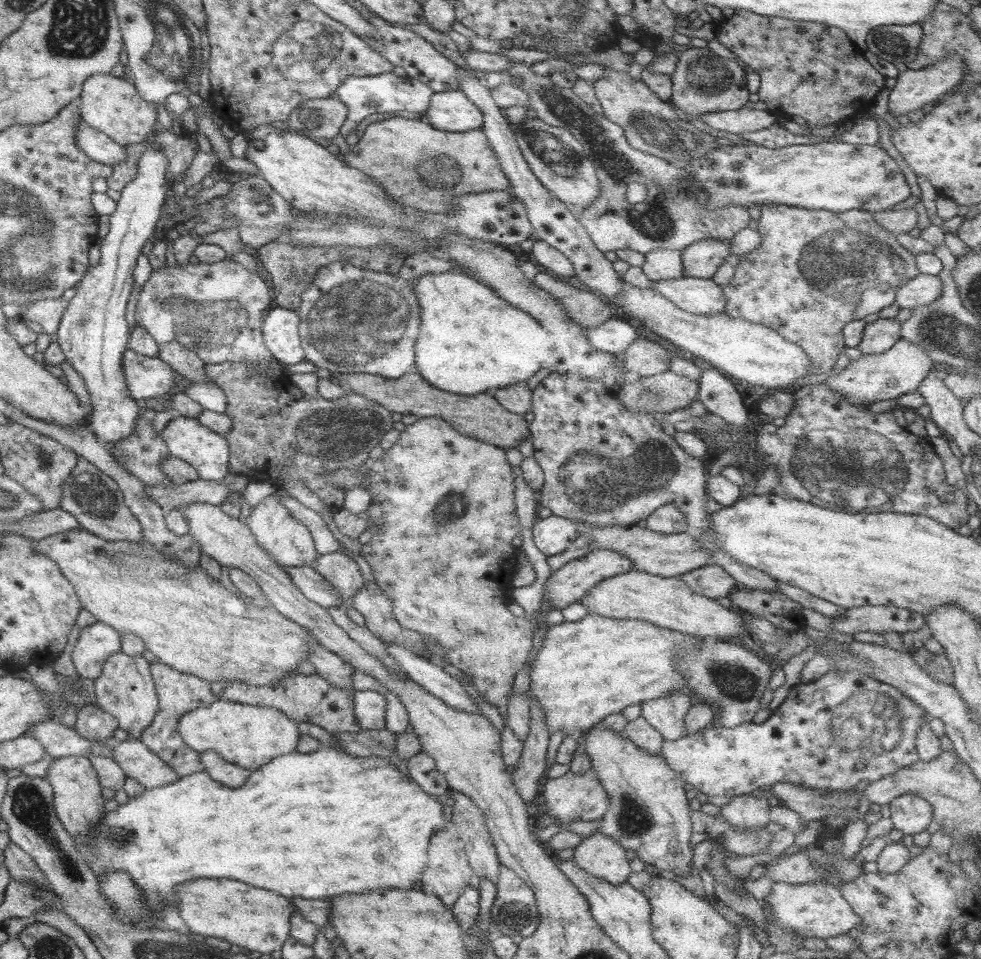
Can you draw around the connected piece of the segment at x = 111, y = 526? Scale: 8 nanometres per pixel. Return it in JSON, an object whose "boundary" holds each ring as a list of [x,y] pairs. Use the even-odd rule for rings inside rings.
{"boundary":[[[78,457],[76,469],[62,483],[60,509],[76,517],[78,527],[108,541],[128,541],[144,544],[144,532],[138,519],[126,507],[117,482],[102,473],[94,464]]]}

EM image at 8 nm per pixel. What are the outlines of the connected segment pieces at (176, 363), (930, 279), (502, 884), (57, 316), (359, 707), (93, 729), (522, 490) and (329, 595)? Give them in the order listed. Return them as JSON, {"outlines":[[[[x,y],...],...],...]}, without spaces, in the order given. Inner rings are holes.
{"outlines":[[[[178,341],[167,342],[159,347],[158,358],[169,364],[185,384],[208,383],[205,362]]],[[[918,273],[895,291],[895,303],[900,308],[913,309],[935,301],[942,294],[943,284],[939,276]]],[[[502,865],[499,872],[499,881],[495,884],[497,895],[493,905],[500,908],[508,902],[522,902],[534,908],[535,896],[532,889],[507,866]]],[[[62,297],[46,299],[30,303],[24,308],[20,319],[26,323],[38,322],[46,334],[57,332],[62,313],[68,306]]],[[[360,690],[353,694],[353,713],[357,723],[364,729],[384,729],[386,709],[385,696],[377,691]]],[[[86,705],[80,707],[76,713],[76,722],[73,726],[75,731],[82,736],[82,738],[88,741],[104,741],[108,738],[112,738],[114,731],[119,728],[118,719],[112,714],[102,710],[98,705]]],[[[520,467],[512,468],[512,480],[514,480],[515,514],[518,523],[524,529],[530,529],[538,519],[536,505],[538,494],[526,484]]],[[[284,566],[284,568],[290,575],[294,586],[311,602],[322,606],[324,609],[330,607],[340,608],[340,598],[334,592],[335,588],[314,569],[314,566]]]]}

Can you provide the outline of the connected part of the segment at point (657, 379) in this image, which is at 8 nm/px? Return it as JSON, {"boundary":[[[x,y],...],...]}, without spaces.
{"boundary":[[[667,370],[624,382],[615,397],[634,413],[672,412],[697,400],[699,383]]]}

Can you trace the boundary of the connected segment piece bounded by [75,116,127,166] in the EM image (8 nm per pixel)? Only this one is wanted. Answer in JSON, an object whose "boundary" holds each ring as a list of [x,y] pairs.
{"boundary":[[[80,116],[76,124],[78,124],[76,142],[92,160],[108,166],[114,166],[126,160],[125,147],[121,144],[114,142],[108,135],[87,126]]]}

